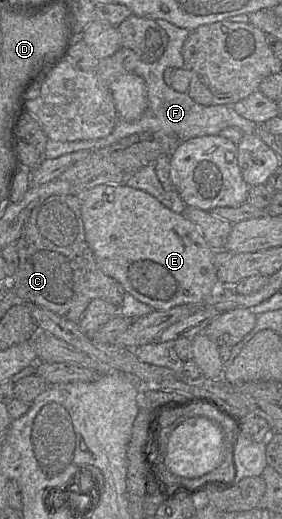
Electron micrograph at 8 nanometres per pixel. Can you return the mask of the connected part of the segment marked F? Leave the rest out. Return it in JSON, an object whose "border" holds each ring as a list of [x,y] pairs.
{"border":[[[157,19],[156,22],[166,31],[168,43],[163,55],[156,62],[140,61],[134,70],[136,75],[144,79],[147,86],[148,105],[142,117],[133,122],[118,117],[113,131],[103,138],[65,142],[48,139],[45,147],[46,159],[58,158],[64,154],[80,150],[95,151],[110,146],[124,137],[142,132],[175,134],[181,142],[195,137],[219,135],[222,130],[229,127],[238,128],[243,134],[254,134],[256,132],[256,123],[240,116],[232,105],[203,106],[193,101],[188,93],[179,93],[167,85],[164,80],[165,69],[168,67],[184,68],[182,47],[190,31],[164,19]]]}

